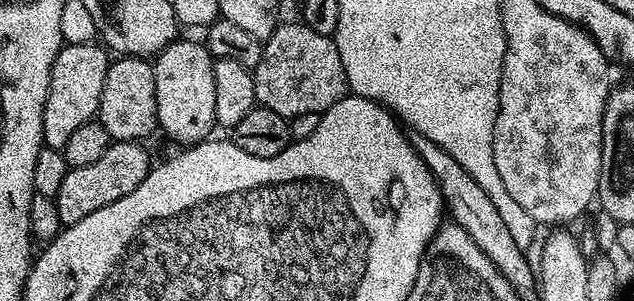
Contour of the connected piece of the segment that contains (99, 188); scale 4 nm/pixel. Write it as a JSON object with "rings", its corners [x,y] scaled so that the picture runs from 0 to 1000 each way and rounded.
{"rings":[[[210,465],[175,472],[170,498],[164,498],[164,512],[158,512],[158,528],[145,538],[145,551],[109,561],[101,605],[95,605],[95,631],[84,651],[98,748],[126,738],[139,724],[139,711],[196,658],[196,645],[208,645],[208,631],[227,605],[240,555],[240,528],[224,488],[222,475]]]}

